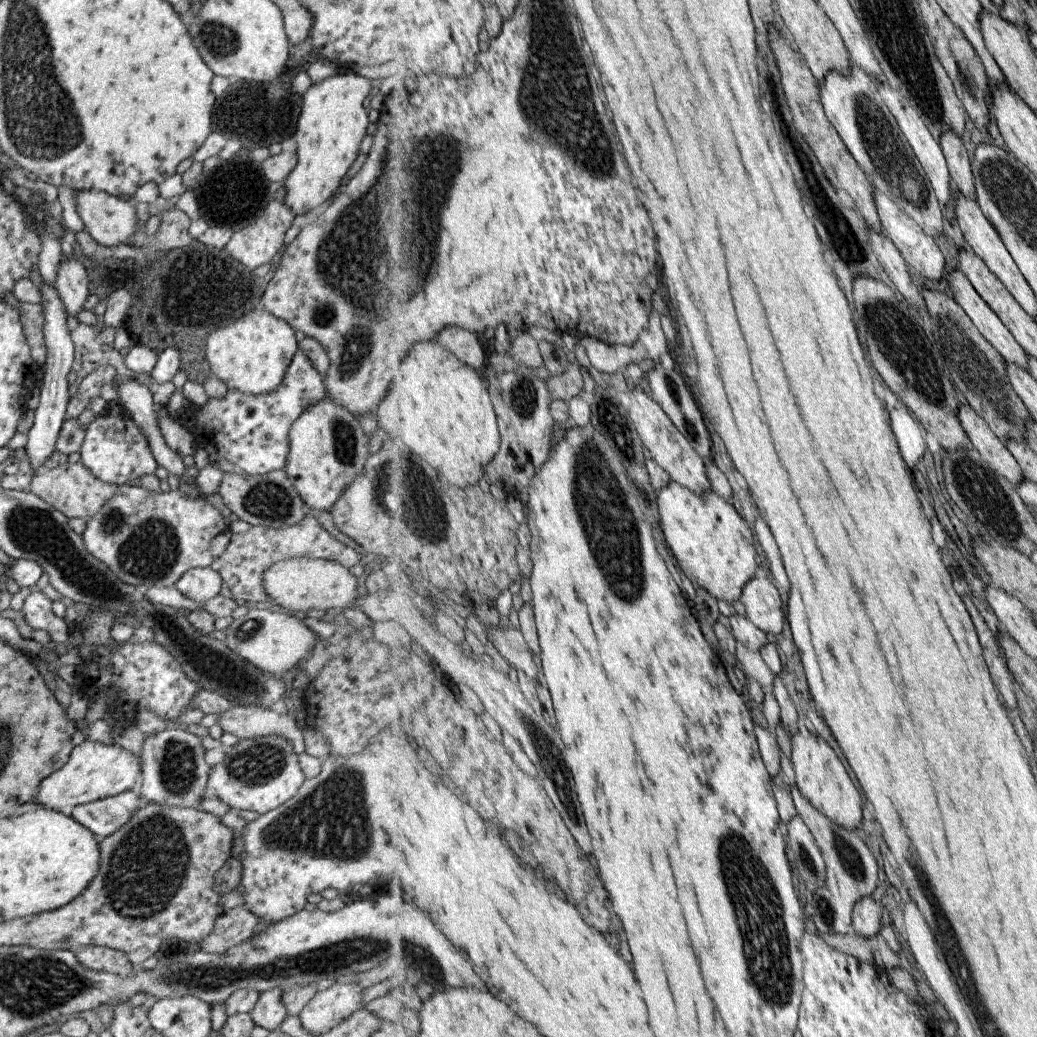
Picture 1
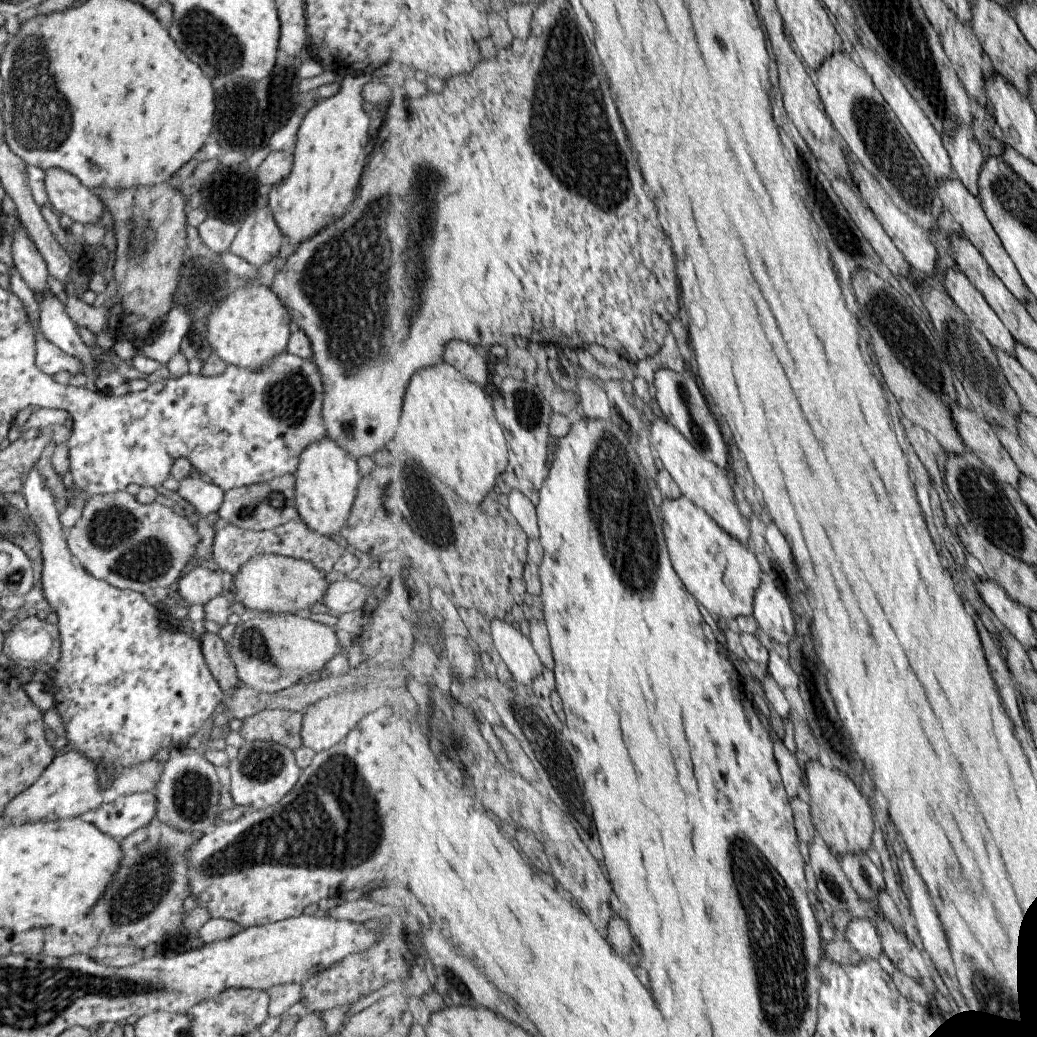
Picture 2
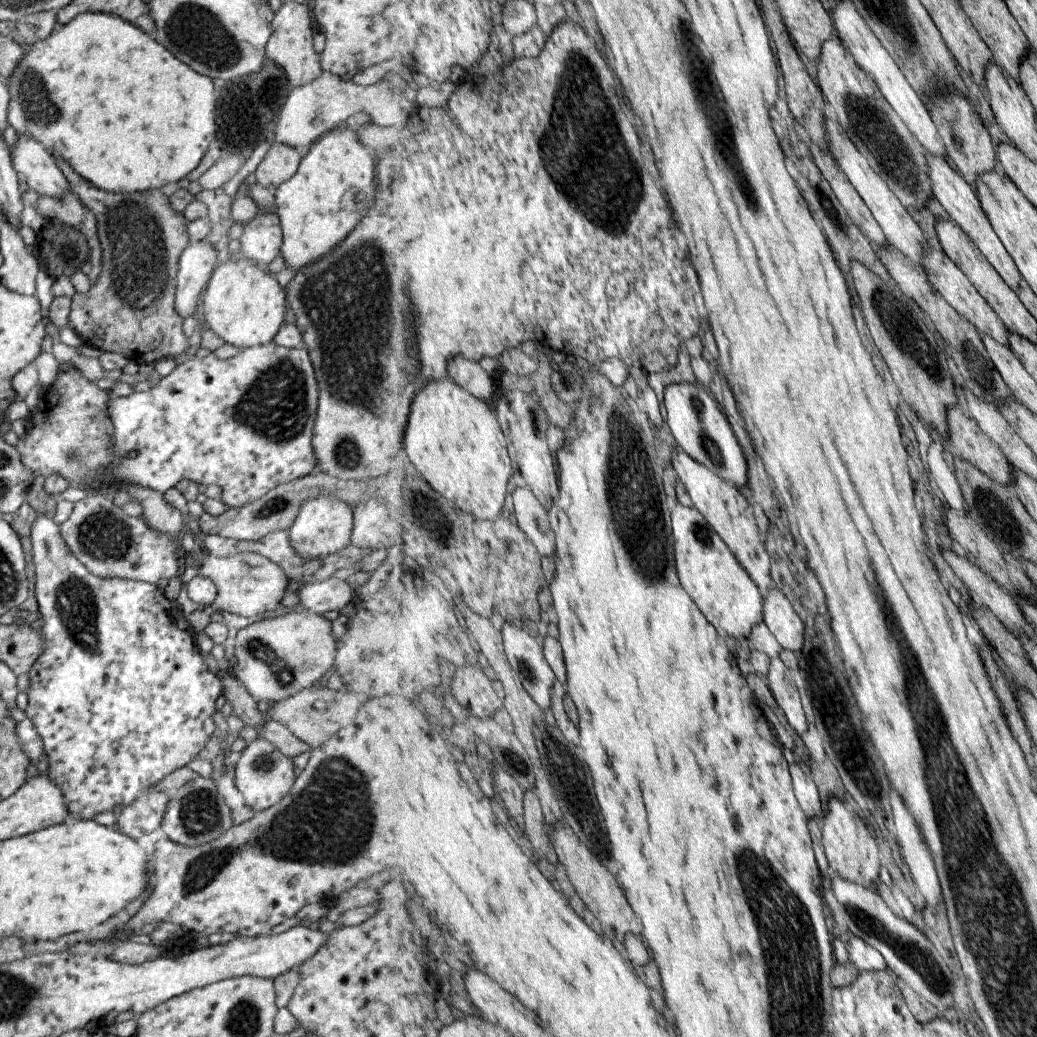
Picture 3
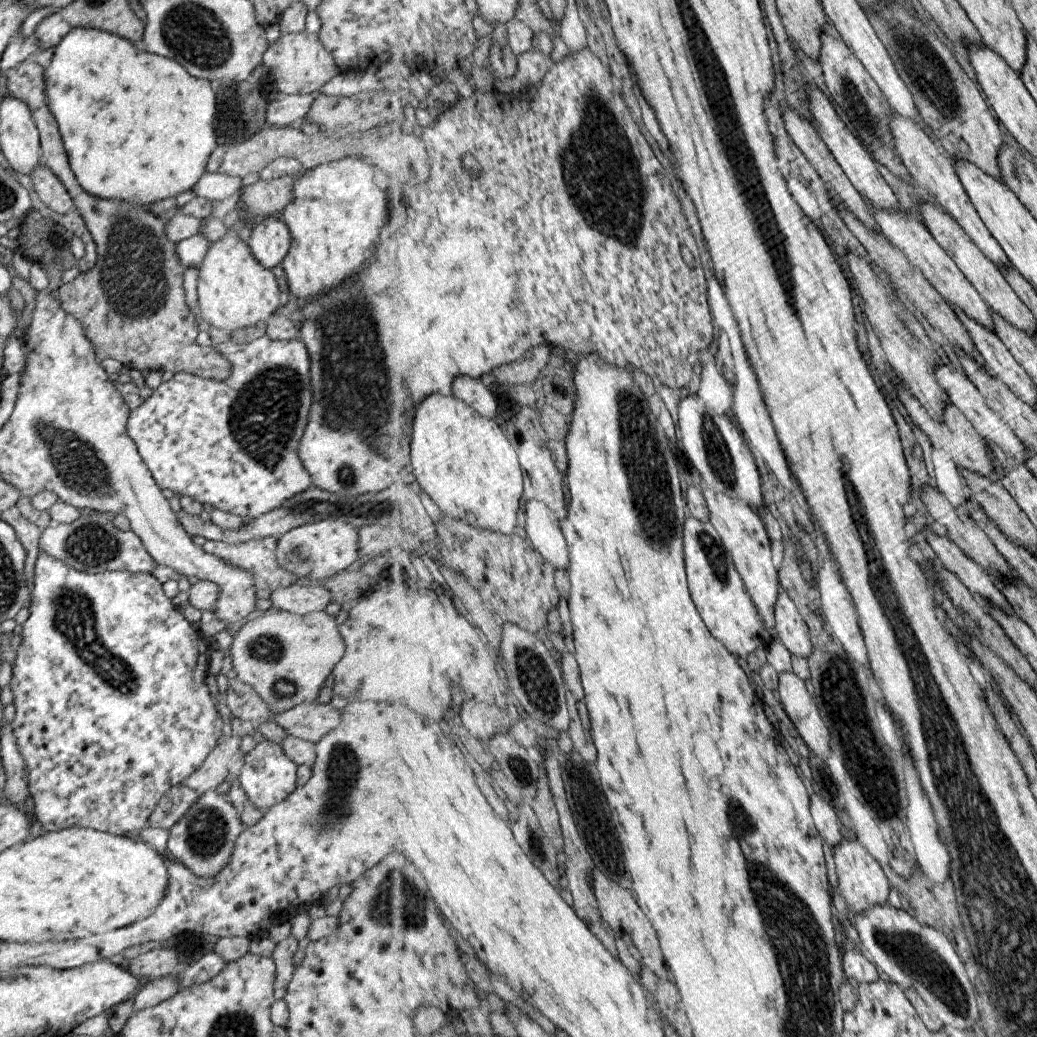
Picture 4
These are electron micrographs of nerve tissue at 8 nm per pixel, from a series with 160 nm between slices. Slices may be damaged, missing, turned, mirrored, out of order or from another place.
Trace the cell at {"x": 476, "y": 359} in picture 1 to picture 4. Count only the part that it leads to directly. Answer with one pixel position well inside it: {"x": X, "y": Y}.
{"x": 470, "y": 390}

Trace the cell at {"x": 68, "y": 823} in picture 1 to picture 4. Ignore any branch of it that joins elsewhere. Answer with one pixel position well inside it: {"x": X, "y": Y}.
{"x": 68, "y": 884}

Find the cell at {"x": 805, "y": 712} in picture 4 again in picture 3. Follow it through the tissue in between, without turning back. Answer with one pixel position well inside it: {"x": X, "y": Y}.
{"x": 786, "y": 691}

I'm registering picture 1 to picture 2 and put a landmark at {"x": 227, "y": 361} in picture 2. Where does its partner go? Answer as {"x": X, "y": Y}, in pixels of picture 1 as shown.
{"x": 227, "y": 361}

